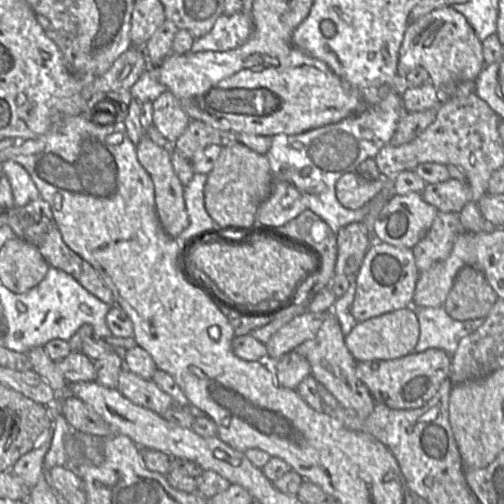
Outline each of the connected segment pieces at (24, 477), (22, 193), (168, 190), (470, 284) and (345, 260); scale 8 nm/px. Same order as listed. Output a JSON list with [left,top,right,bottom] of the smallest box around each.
[[10,429,52,488],[2,160,40,207],[137,132,190,239],[443,266,498,320],[334,222,371,277]]

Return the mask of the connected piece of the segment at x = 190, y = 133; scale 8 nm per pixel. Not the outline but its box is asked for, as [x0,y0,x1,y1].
[171,120,238,160]

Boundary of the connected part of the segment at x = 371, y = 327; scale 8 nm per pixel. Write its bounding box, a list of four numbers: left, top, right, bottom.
[345,306,420,362]

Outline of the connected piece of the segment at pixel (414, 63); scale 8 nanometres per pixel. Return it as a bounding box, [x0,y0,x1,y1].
[397,5,485,99]

